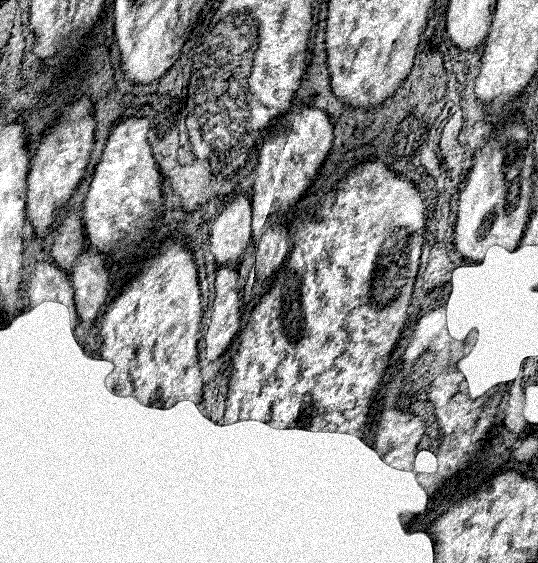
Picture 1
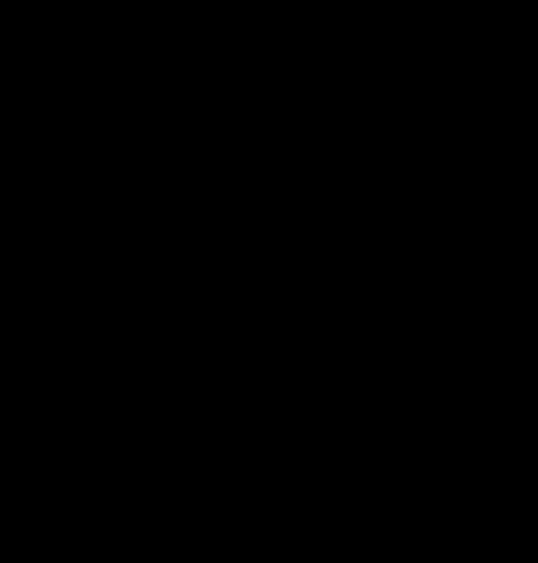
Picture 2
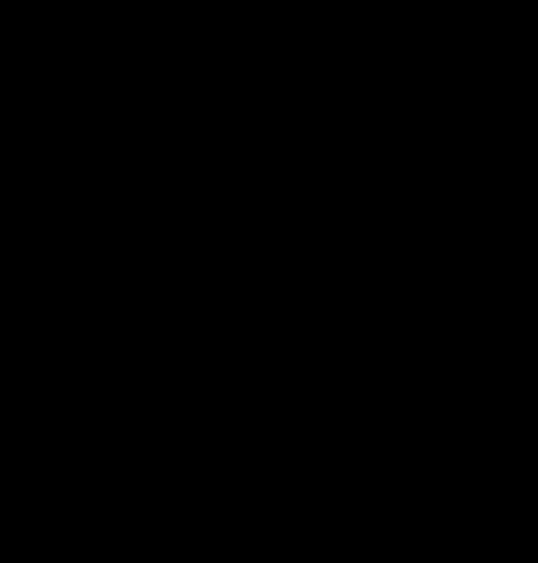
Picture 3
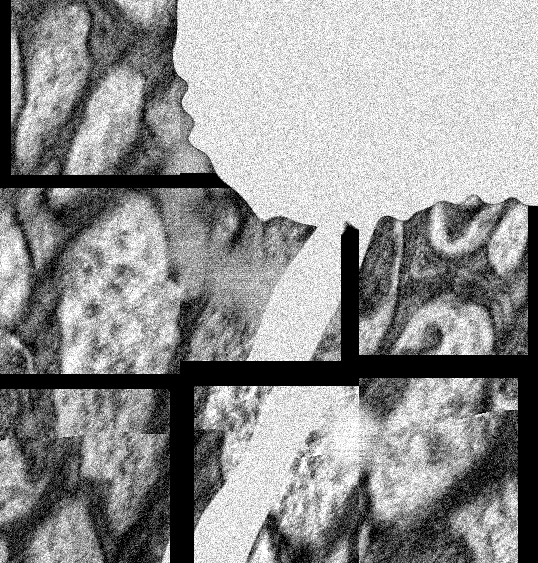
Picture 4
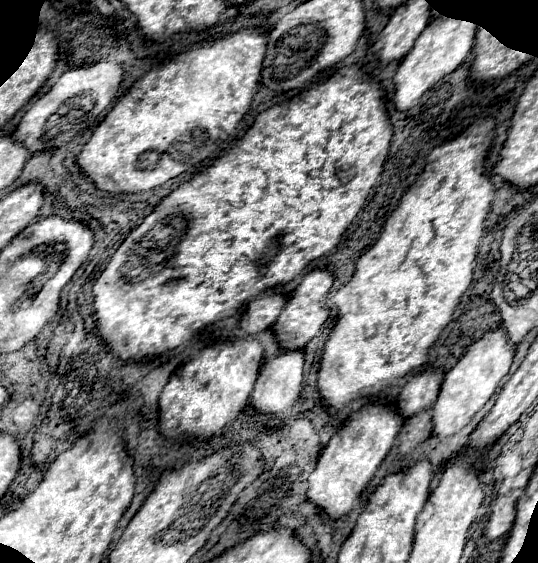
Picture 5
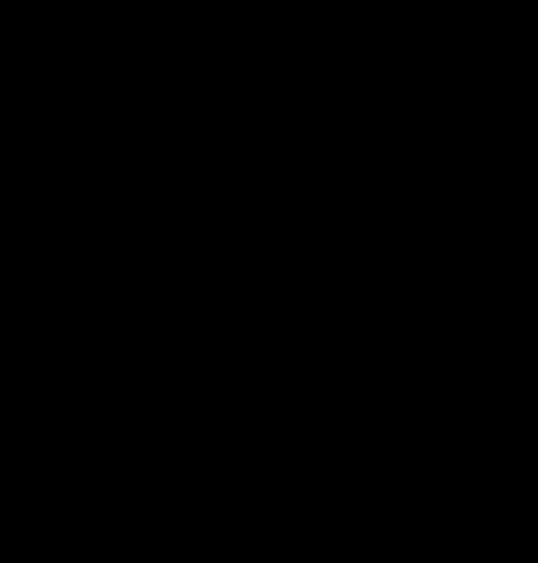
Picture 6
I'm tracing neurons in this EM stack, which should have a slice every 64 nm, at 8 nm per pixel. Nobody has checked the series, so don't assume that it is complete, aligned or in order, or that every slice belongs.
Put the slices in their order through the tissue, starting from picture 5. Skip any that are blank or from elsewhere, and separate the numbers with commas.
5, 4, 1

